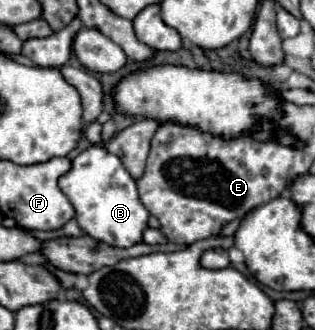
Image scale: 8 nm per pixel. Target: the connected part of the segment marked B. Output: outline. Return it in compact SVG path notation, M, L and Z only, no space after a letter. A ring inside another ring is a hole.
M91 145L75 155L71 159L71 169L59 177L59 189L71 201L75 221L87 235L115 247L131 247L141 241L141 235L147 229L149 211L139 199L133 177L127 173L119 157L107 153L105 147Z

